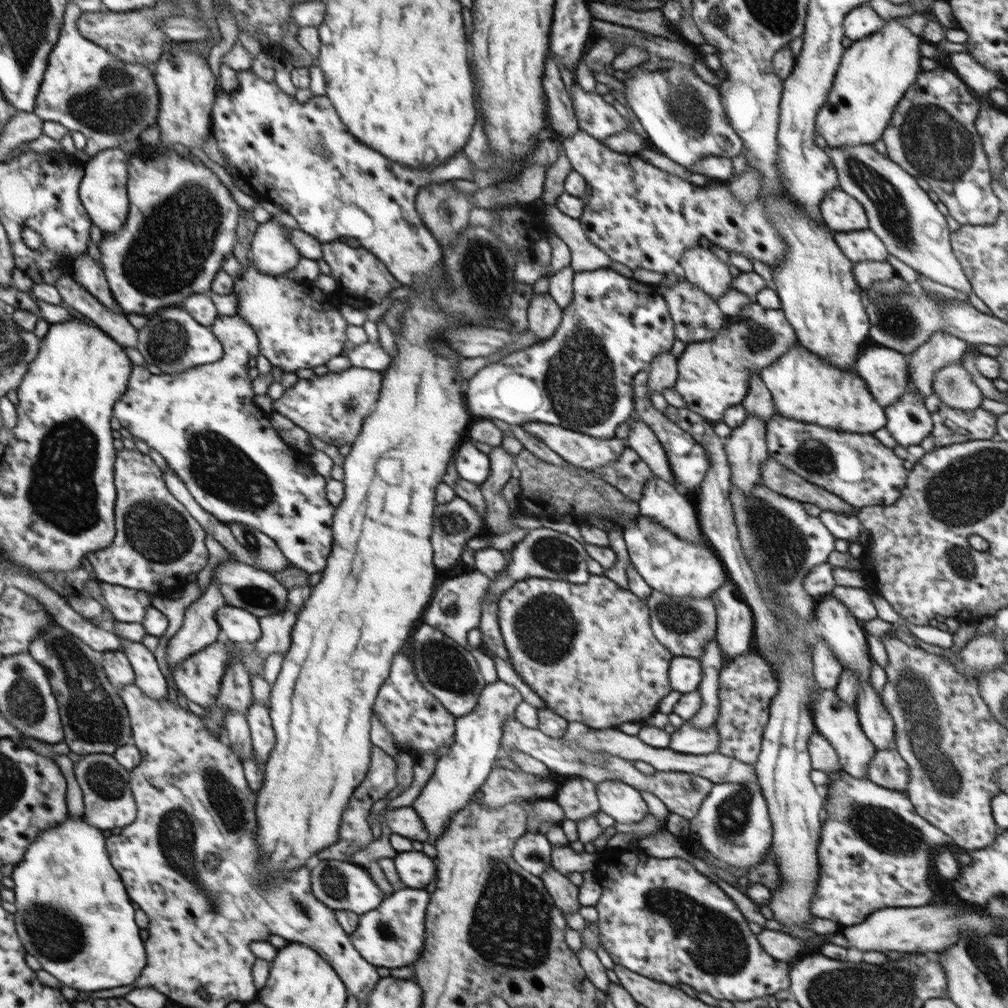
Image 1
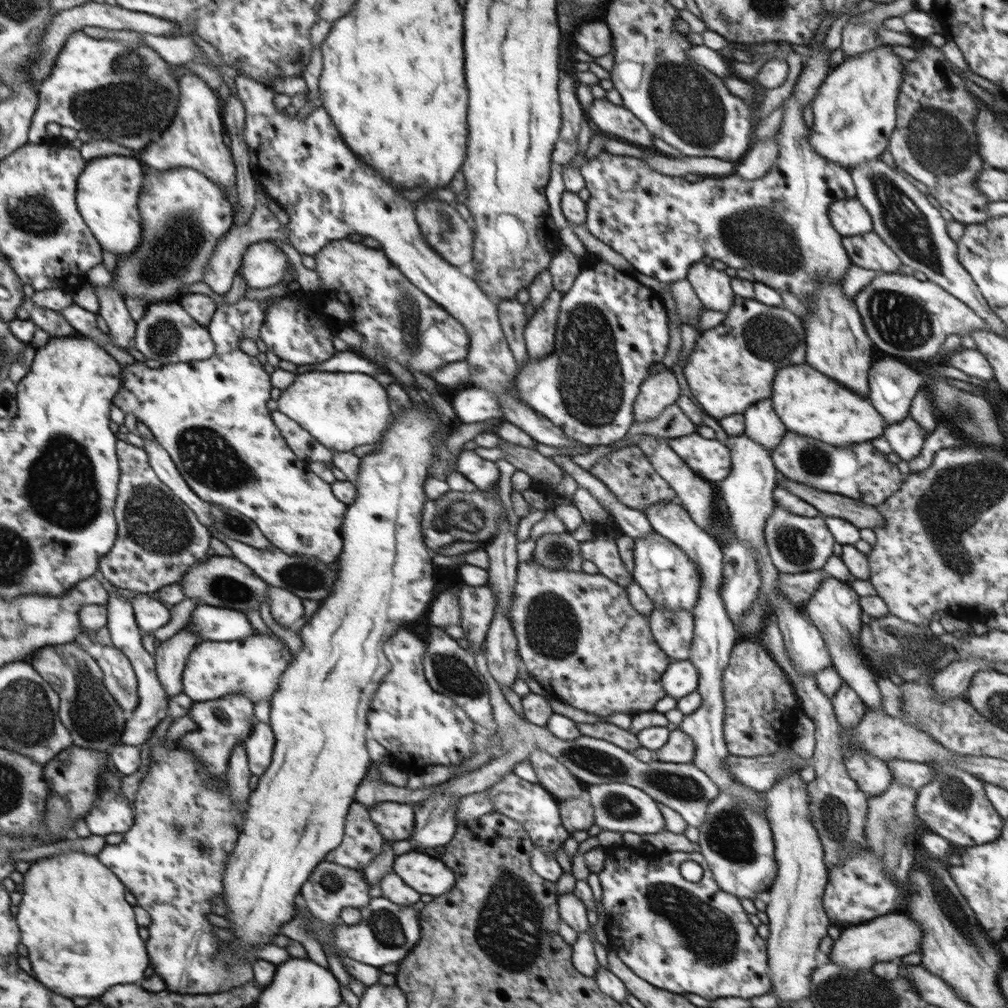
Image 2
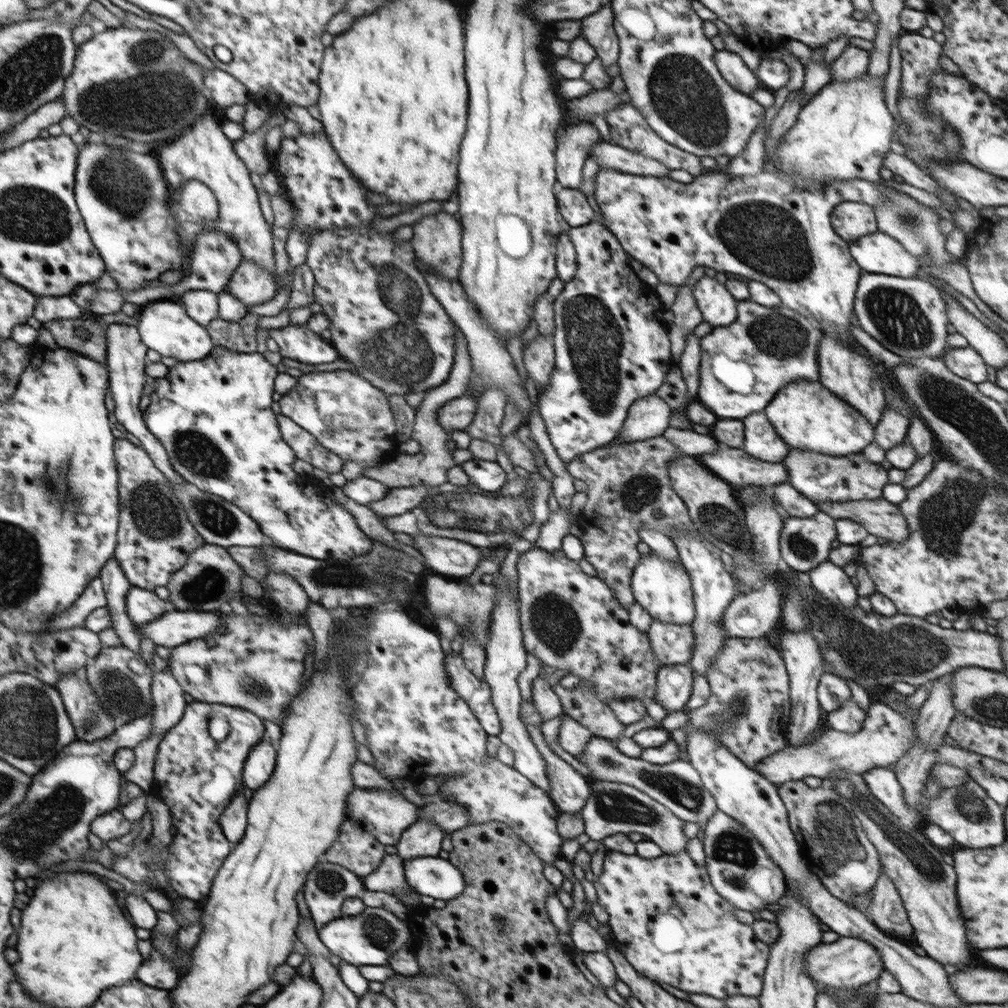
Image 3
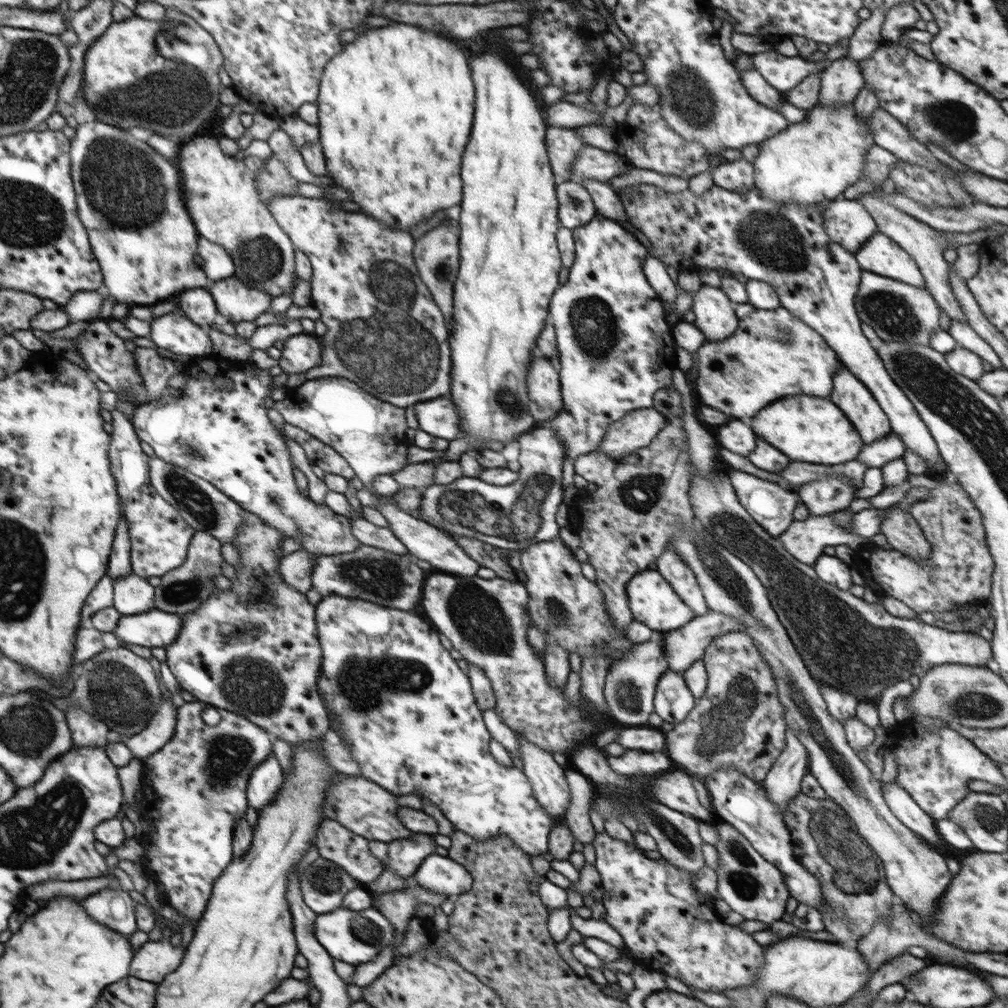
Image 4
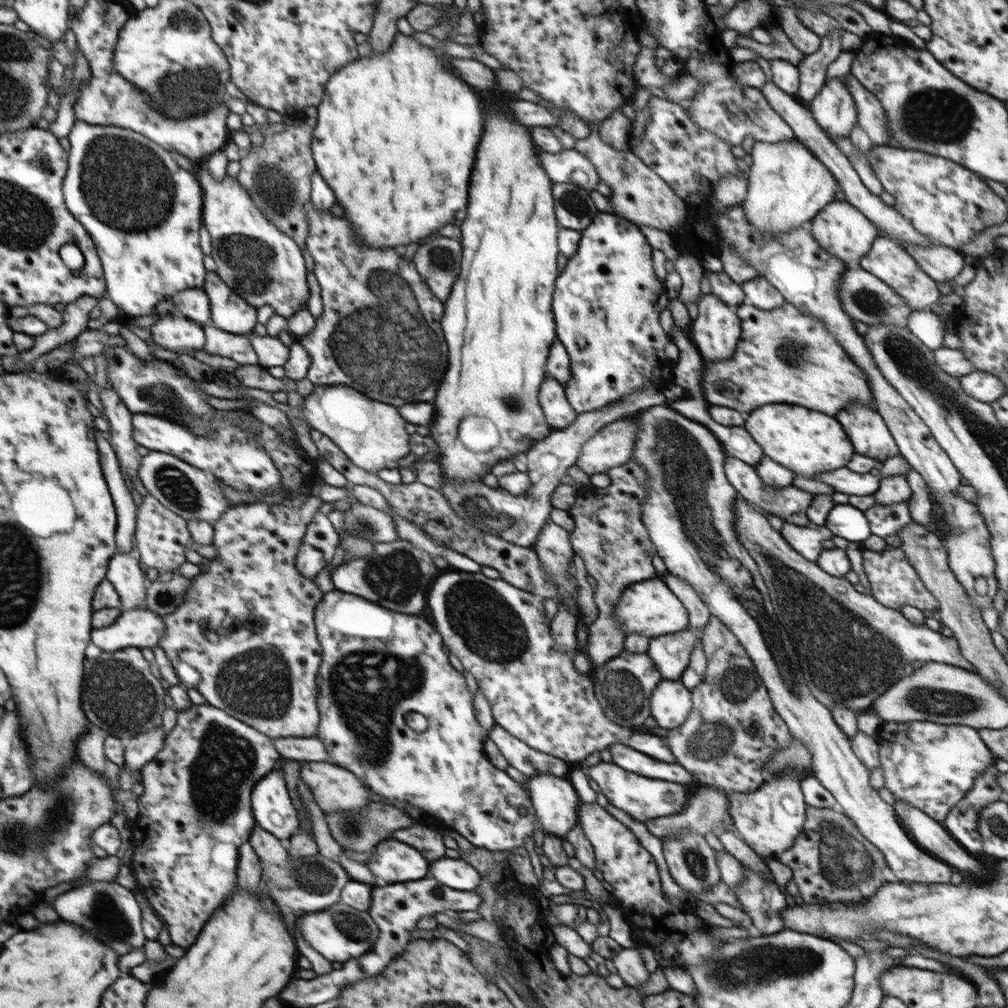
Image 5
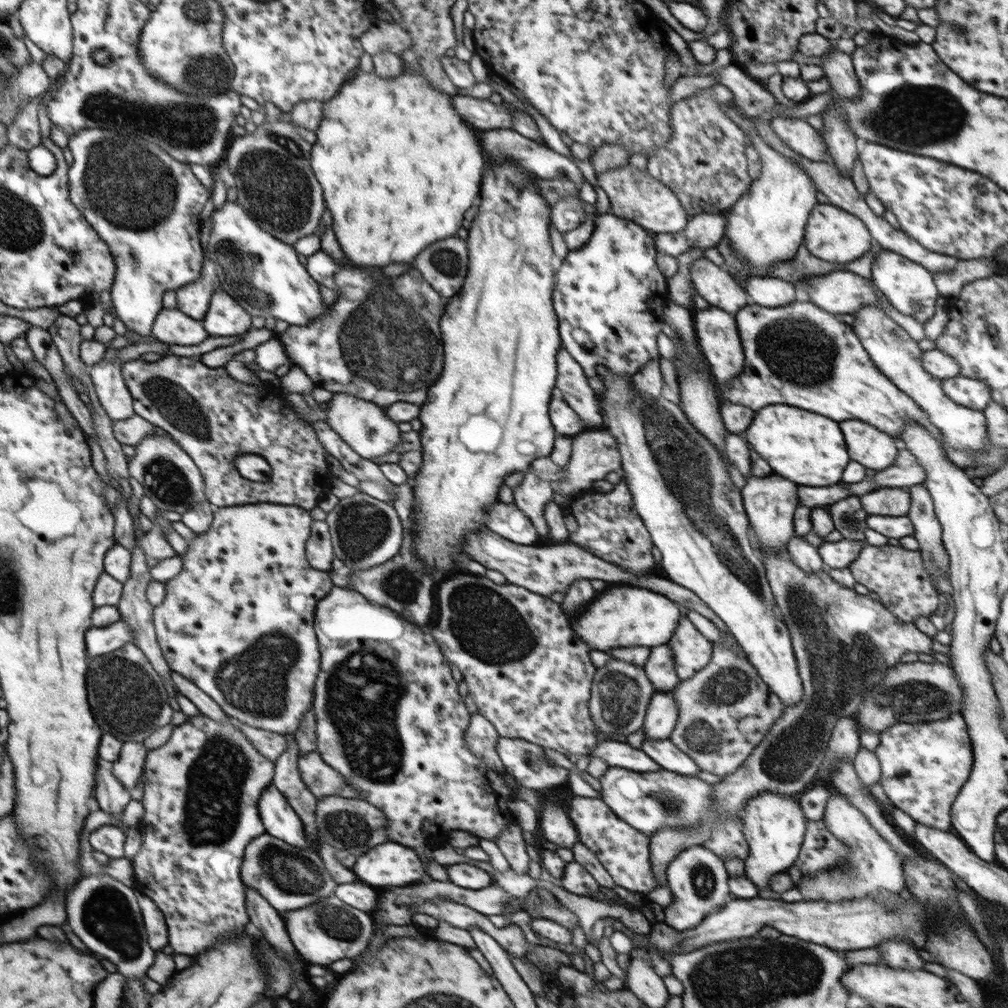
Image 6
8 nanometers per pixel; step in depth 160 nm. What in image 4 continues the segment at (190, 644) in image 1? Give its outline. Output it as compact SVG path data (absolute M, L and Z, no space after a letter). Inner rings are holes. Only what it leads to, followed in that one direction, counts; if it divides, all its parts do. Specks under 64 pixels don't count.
M161 697L161 705L150 724L137 735L124 740L125 745L132 751L136 759L148 759L154 752L158 752L171 738L177 723L177 708L180 701L172 697L170 701Z

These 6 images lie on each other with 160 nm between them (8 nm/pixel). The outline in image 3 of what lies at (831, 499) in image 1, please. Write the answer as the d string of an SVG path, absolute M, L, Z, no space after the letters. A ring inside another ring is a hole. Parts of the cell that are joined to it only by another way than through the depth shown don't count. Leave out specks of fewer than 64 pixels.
M886 499L815 505L830 518L852 520L866 528L870 534L886 539L887 542L902 543L911 535L910 528L906 526L906 518L898 510L898 506Z

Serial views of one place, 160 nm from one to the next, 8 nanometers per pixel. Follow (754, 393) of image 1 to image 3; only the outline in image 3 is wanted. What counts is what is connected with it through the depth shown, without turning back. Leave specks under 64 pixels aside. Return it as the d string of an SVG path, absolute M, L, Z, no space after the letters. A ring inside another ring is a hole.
M754 412L741 420L745 426L744 450L758 460L782 463L790 448L764 412Z

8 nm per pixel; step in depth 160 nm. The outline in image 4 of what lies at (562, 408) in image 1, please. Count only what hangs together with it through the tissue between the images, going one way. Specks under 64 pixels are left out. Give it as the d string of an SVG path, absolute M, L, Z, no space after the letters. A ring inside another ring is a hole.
M596 215L588 224L574 228L573 239L575 242L575 259L572 266L569 268L568 280L565 284L560 285L551 298L549 304L549 320L554 325L555 335L557 340L557 347L559 358L557 365L559 369L559 379L561 384L561 393L563 400L563 409L555 416L548 426L553 428L555 433L559 434L561 441L564 441L567 455L563 458L563 474L562 474L562 487L568 489L574 485L574 461L578 456L588 454L589 452L596 451L606 429L614 421L620 420L629 412L637 408L650 408L653 406L653 396L655 392L662 388L672 385L672 371L677 368L676 366L676 345L674 337L672 336L672 326L667 322L663 302L658 296L658 293L648 284L646 276L644 276L643 262L649 255L647 248L638 241L638 239L624 229L618 221ZM448 396L413 404L419 428L434 437L452 441L464 435L459 414Z

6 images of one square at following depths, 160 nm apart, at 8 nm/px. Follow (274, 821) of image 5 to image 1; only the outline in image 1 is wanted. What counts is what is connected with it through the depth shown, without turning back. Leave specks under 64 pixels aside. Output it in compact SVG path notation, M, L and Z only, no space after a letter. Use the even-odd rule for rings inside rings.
M253 700L246 712L246 718L251 732L253 755L256 756L256 761L267 763L275 745L275 730L271 725L268 705Z

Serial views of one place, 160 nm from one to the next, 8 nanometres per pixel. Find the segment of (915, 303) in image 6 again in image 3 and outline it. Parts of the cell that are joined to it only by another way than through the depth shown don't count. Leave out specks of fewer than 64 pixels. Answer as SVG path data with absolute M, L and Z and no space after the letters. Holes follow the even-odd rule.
M876 231L849 243L851 255L862 272L915 278L920 262L894 237Z

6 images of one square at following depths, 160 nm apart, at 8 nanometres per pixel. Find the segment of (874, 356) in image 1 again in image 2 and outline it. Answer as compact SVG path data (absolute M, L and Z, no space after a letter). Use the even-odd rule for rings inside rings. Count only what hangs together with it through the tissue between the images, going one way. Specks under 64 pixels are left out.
M891 355L873 360L869 373L869 398L872 406L882 415L886 425L902 422L909 416L909 407L917 392L925 386L930 375L914 369L908 361Z

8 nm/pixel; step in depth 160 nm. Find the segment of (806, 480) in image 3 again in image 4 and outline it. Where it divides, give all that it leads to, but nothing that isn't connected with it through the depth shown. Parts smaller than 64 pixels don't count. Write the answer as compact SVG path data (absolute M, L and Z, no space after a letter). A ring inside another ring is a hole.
M826 477L826 479L822 481L808 482L808 484L798 486L796 494L802 504L808 507L808 511L810 511L811 515L825 516L848 509L857 491L858 489L852 488L850 482L846 481L844 477Z

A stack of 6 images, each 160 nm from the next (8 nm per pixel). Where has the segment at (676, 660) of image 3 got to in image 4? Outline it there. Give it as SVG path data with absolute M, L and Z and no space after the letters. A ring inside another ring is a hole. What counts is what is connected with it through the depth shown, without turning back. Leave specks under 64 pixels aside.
M656 632L651 640L635 644L611 666L606 675L603 693L609 713L614 720L630 727L647 726L649 716L654 712L653 700L658 681L669 669L663 651L665 634L666 632Z

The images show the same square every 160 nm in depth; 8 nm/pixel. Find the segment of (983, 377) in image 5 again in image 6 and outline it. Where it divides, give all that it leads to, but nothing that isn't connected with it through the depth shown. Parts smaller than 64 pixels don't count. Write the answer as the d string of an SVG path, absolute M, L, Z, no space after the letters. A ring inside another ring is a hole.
M953 376L952 378L941 379L941 385L944 394L966 408L983 411L992 401L987 384L975 378Z

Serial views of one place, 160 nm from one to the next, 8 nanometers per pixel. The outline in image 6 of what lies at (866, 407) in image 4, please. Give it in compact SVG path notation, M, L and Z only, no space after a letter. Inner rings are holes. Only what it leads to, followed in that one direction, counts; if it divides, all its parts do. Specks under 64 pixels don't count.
M845 420L840 424L850 458L866 469L880 472L888 468L897 457L897 441L885 432L863 420Z

